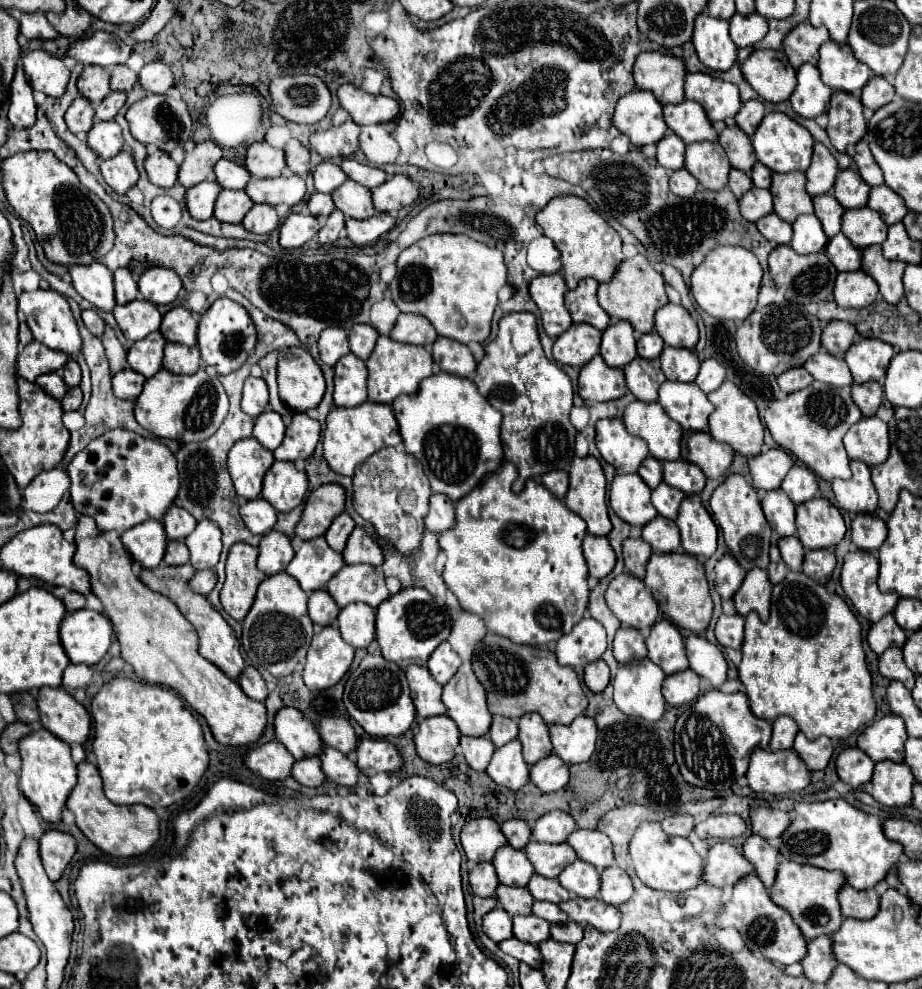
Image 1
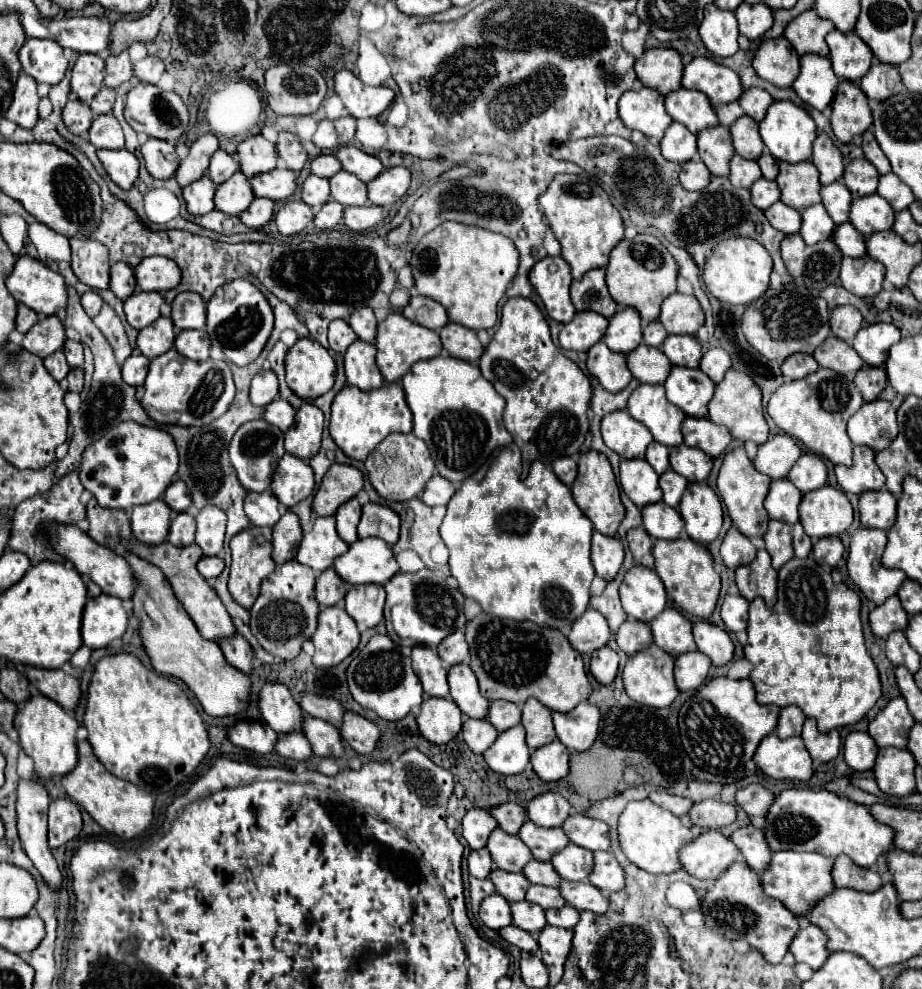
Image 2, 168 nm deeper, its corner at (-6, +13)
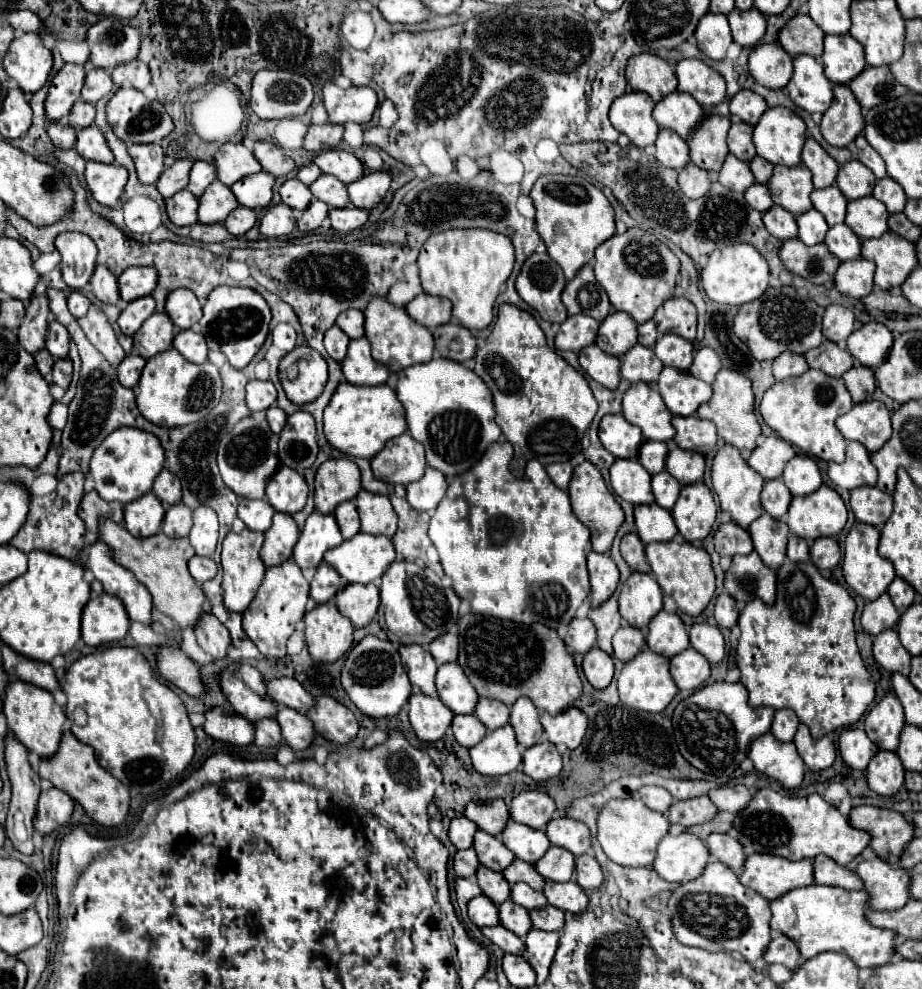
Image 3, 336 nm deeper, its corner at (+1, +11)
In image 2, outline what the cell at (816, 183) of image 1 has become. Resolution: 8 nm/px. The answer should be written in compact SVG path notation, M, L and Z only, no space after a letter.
M820 133L814 141L812 163L820 171L820 183L822 185L830 185L832 181L838 181L842 177L842 171L844 171L842 153L826 133Z

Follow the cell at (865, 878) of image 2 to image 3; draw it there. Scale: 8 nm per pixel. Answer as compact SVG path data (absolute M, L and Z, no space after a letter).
M817 855L813 859L813 877L815 877L815 883L819 883L819 885L843 887L847 891L863 889L861 879L853 871L849 871L843 865L837 865L833 859L823 857L823 855Z

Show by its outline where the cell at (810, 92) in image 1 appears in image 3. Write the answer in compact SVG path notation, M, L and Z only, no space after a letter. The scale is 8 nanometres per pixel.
M801 55L793 59L793 77L787 85L791 101L809 111L809 113L825 113L825 109L831 105L831 81L823 75L823 65L811 55Z

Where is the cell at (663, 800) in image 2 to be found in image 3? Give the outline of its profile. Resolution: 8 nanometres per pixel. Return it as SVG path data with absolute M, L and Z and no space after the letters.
M645 785L639 789L639 797L641 801L653 809L653 811L661 811L665 813L669 809L669 805L673 803L673 797L663 789L663 787L655 787L655 785Z

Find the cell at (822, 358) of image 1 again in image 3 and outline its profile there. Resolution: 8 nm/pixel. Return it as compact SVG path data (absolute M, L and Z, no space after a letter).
M827 339L819 347L805 353L805 359L811 369L819 369L829 377L841 377L853 367L853 357L847 351L839 349L837 343Z

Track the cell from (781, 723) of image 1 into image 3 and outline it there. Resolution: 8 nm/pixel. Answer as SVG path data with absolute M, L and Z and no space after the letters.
M779 709L775 713L773 725L771 725L771 733L779 739L779 741L793 741L795 731L799 727L799 719L791 709Z

